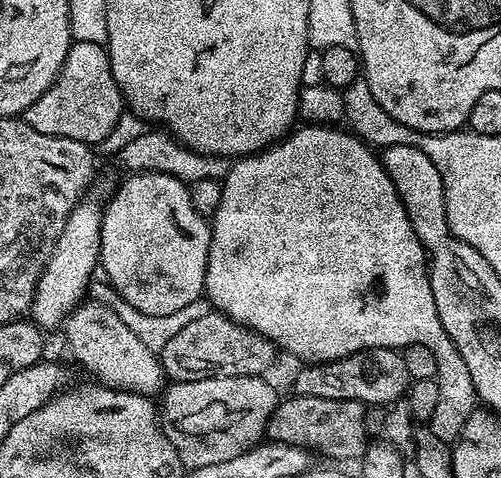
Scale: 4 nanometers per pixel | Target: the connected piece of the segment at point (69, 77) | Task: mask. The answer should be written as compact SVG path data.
M74 42L71 43L62 68L52 82L52 86L44 94L40 94L40 98L36 98L36 102L32 102L32 106L28 106L24 119L28 126L32 126L32 130L40 130L40 134L72 138L91 146L97 146L101 140L106 140L113 134L122 112L124 113L122 91L118 89L116 80L112 78L110 59L105 47L92 42Z

